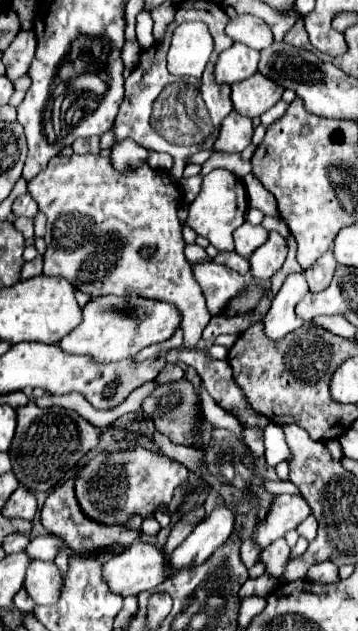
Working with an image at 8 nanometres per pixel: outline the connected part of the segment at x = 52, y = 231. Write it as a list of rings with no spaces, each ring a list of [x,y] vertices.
[[[57,155],[45,171],[27,183],[29,195],[47,217],[47,253],[27,261],[21,279],[41,273],[61,275],[89,297],[139,295],[173,303],[181,315],[185,346],[195,349],[211,315],[183,253],[185,241],[177,219],[181,187],[171,177],[167,179],[165,171],[155,171],[149,165],[119,173],[101,155]]]

